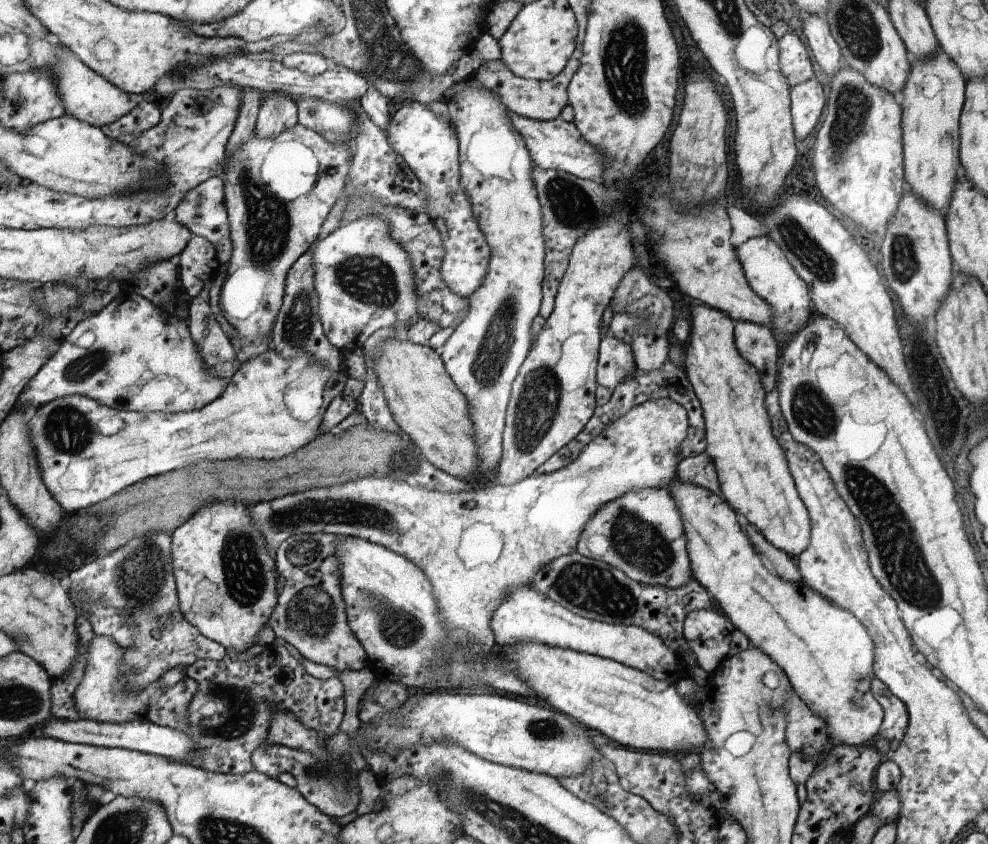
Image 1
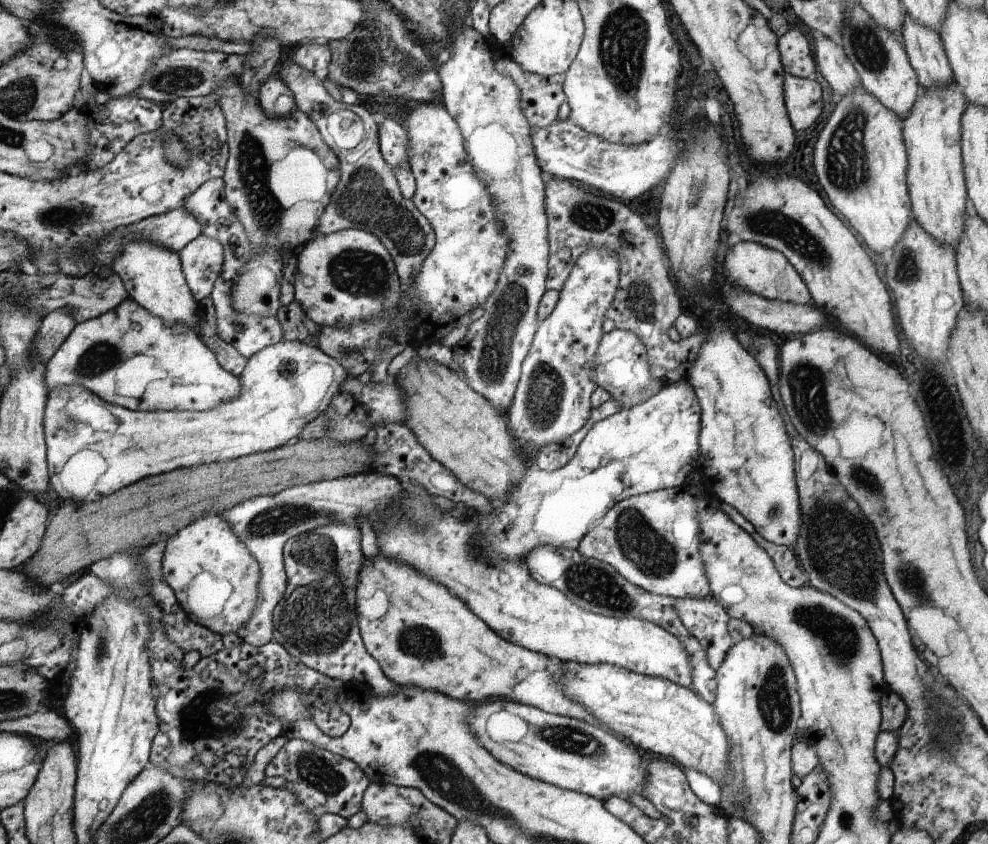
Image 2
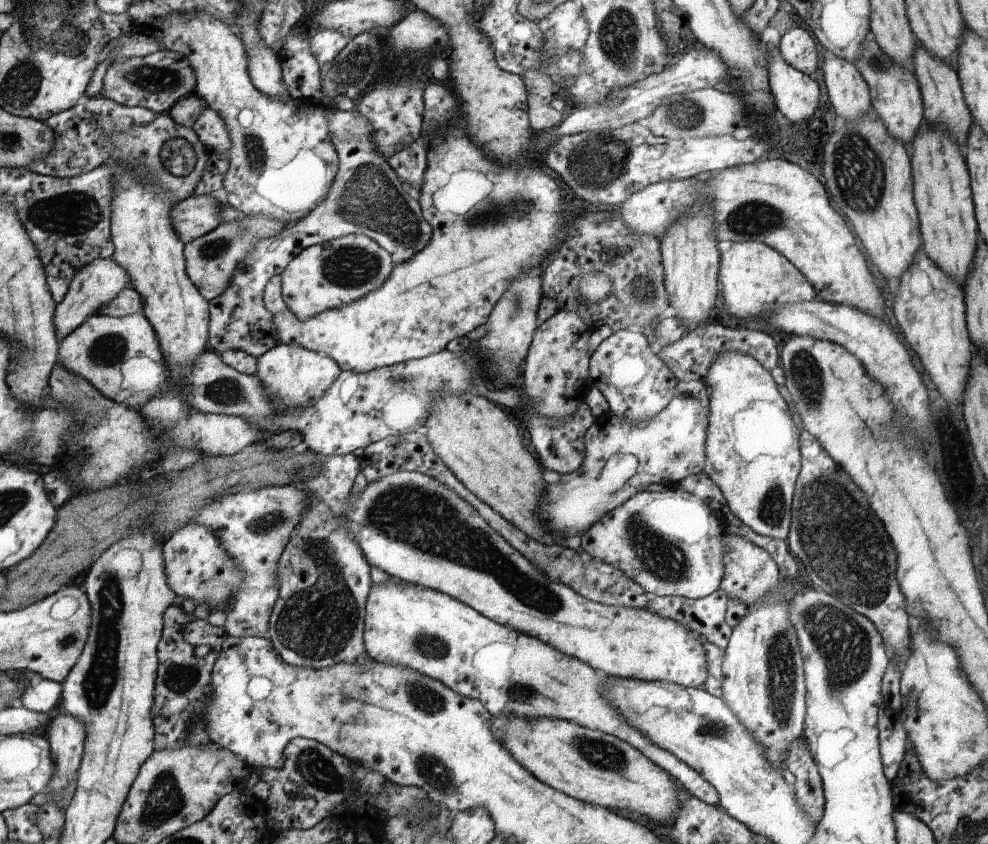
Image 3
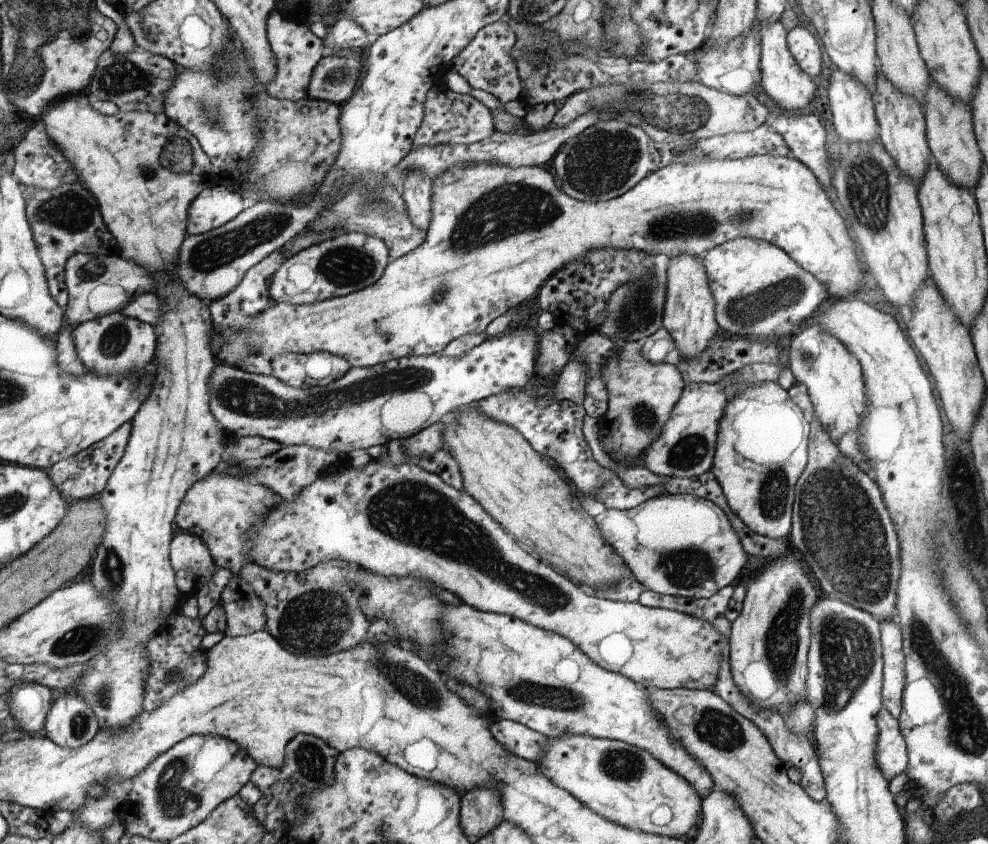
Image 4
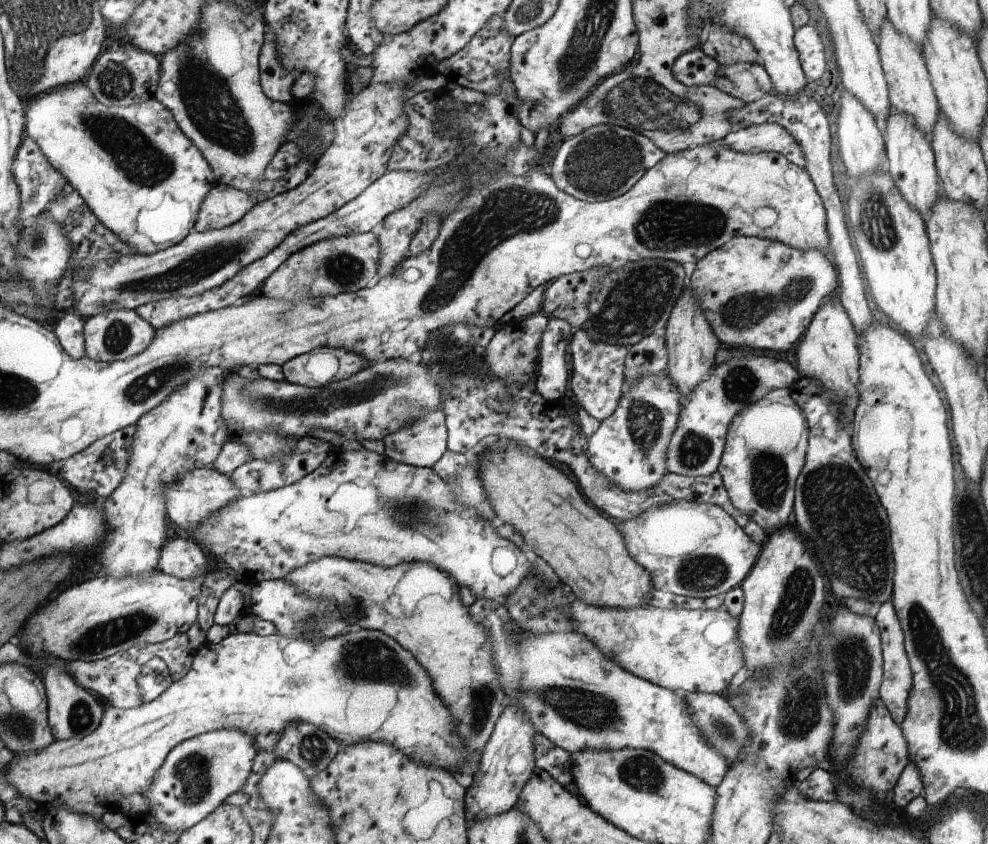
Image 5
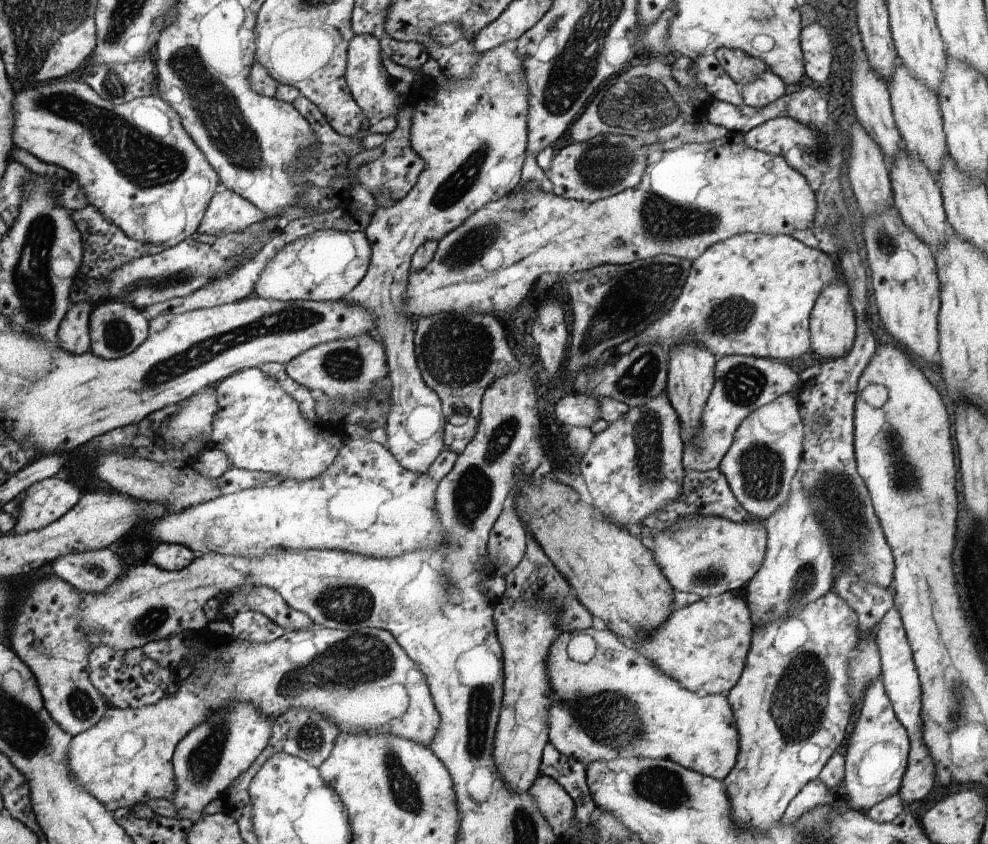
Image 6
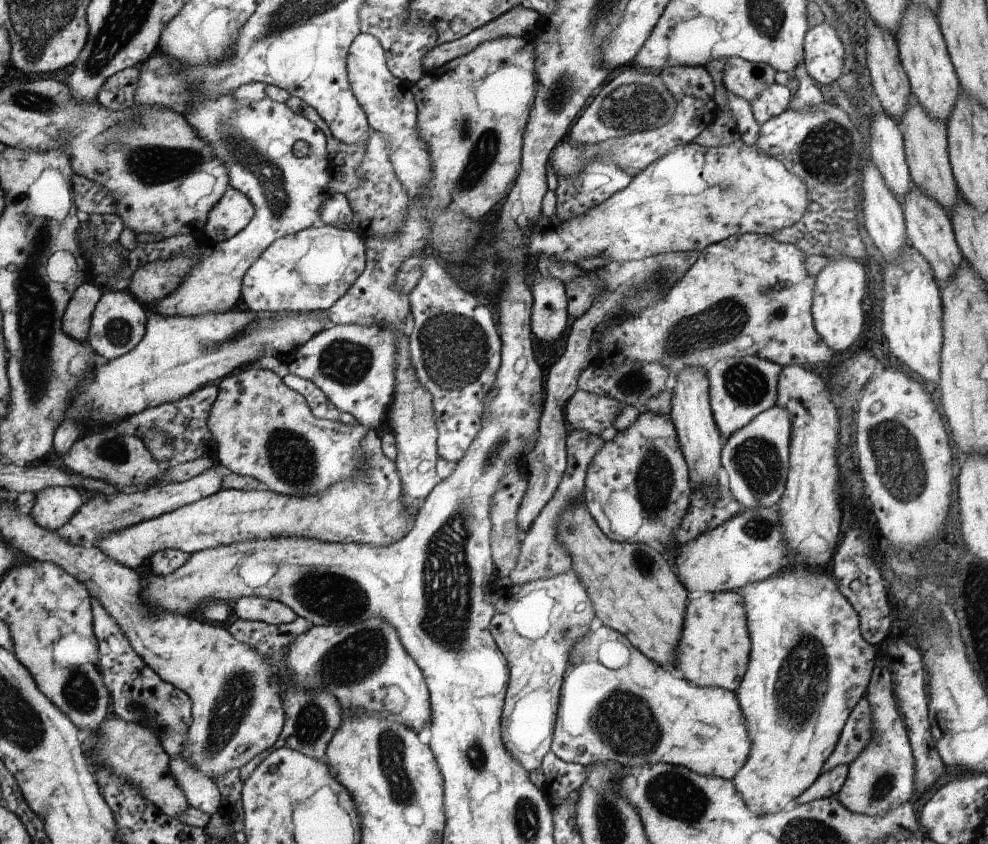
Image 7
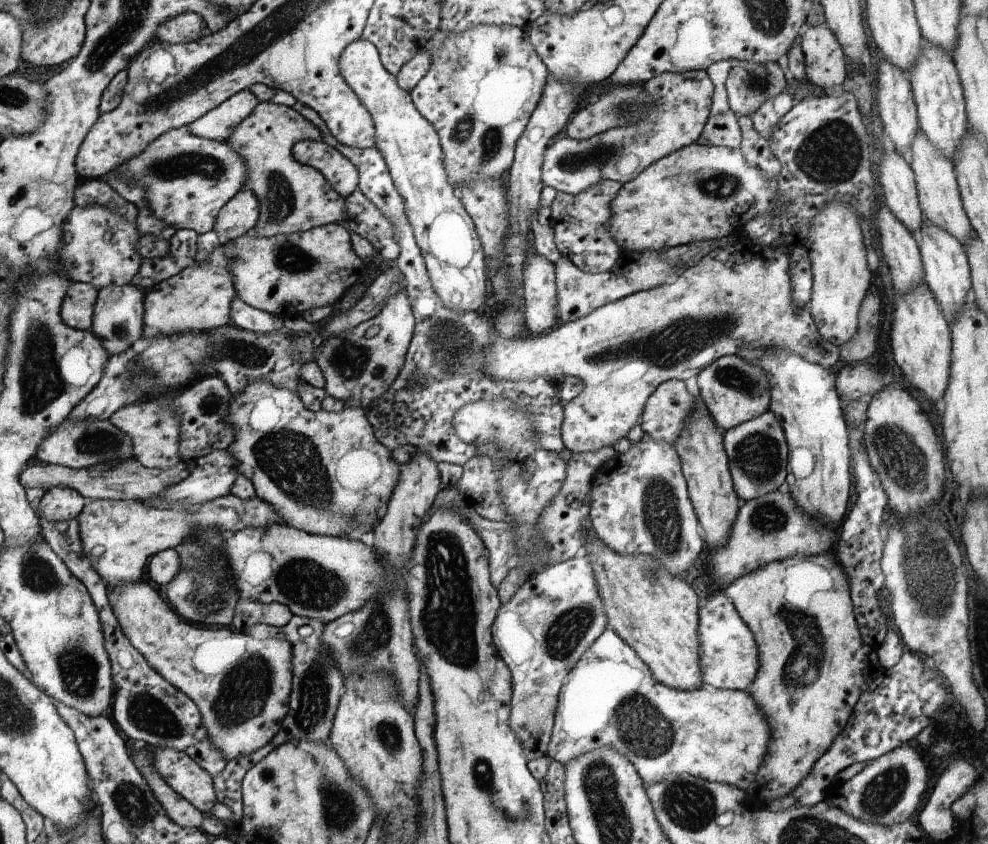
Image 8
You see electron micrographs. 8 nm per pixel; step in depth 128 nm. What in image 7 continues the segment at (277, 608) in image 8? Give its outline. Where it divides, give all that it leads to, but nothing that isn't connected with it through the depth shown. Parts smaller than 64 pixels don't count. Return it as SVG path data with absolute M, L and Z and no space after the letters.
M242 596L233 609L234 616L240 620L262 621L270 625L290 624L298 618L289 605L262 596Z

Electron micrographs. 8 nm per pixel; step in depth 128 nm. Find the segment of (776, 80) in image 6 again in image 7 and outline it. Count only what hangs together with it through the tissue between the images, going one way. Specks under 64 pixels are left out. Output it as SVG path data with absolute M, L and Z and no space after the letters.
M772 82L752 102L751 109L756 122L761 125L770 118L782 114L790 106L792 92L786 85Z

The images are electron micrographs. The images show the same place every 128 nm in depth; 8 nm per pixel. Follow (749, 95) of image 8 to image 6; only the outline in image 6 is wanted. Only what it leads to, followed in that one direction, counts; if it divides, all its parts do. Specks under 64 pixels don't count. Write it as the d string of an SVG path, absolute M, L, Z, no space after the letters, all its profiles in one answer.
M722 48L714 56L726 75L740 87L754 82L756 78L768 70L767 65L762 60L753 58L739 49Z

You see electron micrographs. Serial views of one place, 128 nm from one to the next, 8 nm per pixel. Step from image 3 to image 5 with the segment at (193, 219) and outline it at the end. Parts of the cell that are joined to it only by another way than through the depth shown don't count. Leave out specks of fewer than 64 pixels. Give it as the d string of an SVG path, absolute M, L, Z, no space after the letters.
M224 183L216 184L201 204L193 230L204 232L229 227L252 211L253 207L244 191Z

